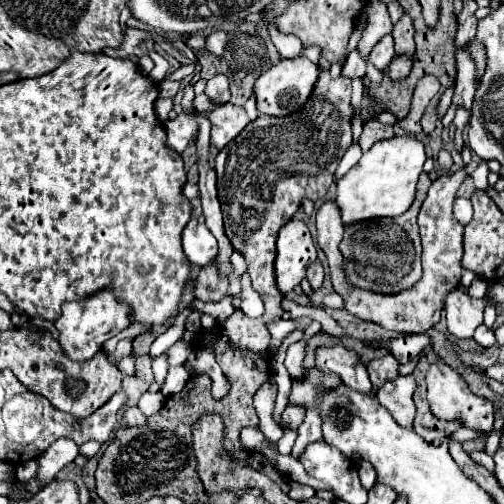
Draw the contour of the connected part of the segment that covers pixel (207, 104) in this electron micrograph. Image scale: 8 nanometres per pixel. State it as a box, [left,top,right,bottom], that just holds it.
[193,93,215,112]

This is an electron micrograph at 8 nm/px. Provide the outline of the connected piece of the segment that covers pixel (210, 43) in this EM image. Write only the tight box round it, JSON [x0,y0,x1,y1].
[207,31,227,57]

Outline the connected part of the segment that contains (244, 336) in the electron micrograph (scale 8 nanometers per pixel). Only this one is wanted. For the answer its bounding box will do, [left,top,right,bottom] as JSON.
[215,69,353,353]

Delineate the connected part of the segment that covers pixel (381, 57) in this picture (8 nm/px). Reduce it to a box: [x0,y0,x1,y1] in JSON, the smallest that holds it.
[371,35,395,71]

